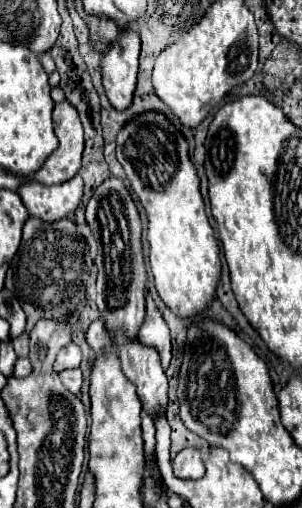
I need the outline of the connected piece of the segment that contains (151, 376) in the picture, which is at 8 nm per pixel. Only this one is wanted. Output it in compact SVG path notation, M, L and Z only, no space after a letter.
M117 335L117 353L121 359L121 369L125 377L137 387L143 411L155 421L167 411L167 377L159 363L155 349L143 347L139 341L129 341Z

